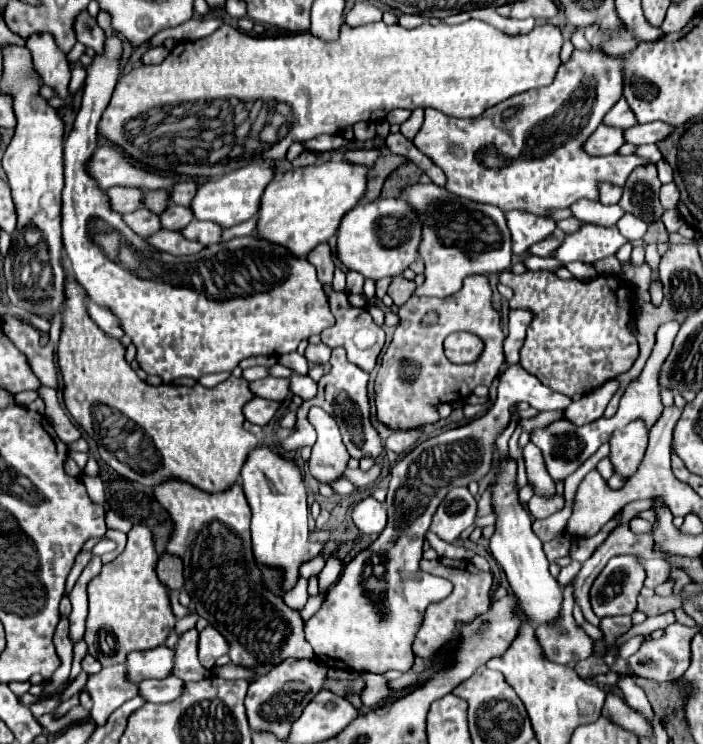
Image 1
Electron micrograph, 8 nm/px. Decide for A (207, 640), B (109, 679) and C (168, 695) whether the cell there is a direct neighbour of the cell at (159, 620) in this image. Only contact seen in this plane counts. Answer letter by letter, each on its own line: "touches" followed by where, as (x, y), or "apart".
A: apart
B: touches (114, 664)
C: apart

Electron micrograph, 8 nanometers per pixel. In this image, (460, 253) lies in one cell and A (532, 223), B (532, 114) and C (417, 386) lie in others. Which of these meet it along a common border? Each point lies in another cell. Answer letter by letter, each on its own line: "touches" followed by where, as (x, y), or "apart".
A: touches (510, 232)
B: touches (474, 201)
C: touches (455, 293)

